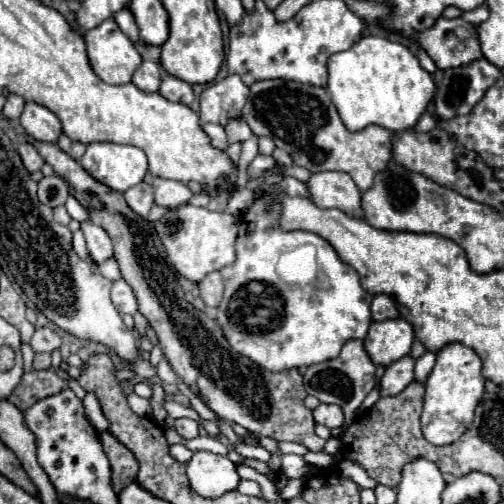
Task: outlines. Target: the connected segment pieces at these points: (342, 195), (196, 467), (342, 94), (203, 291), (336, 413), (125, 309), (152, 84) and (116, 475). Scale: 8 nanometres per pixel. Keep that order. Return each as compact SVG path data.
M322 171L314 173L308 181L308 189L312 201L324 209L340 209L350 217L364 217L362 211L362 193L358 191L356 183L352 183L350 175L338 171Z
M196 451L186 465L186 473L192 489L206 499L218 499L220 495L234 491L240 483L236 465L228 457L208 451Z
M368 35L368 37L362 37L360 41L356 41L350 49L334 53L328 59L328 87L326 89L332 97L344 125L350 131L362 131L368 125L380 125L390 131L406 131L418 123L420 115L426 111L430 99L434 97L436 87L434 87L432 75L420 67L418 57L408 47L404 47L402 43L388 41L384 37Z
M218 271L214 273L208 273L200 283L200 297L202 301L206 303L206 307L218 307L220 305L220 299L222 299L222 293L224 293L224 279L220 277Z
M318 405L314 409L314 419L320 425L326 425L328 429L336 429L344 423L344 413L336 405Z
M118 279L112 287L112 303L116 305L116 309L120 313L130 313L134 315L138 311L138 301L136 301L136 295L132 291L132 287L124 281L124 279Z
M144 61L134 73L132 83L144 93L156 93L160 89L160 77L162 77L160 65L154 61Z
M108 431L100 433L100 443L104 447L104 453L110 459L110 467L112 467L112 487L114 491L120 495L120 491L124 487L128 487L128 483L132 483L136 479L138 473L138 461L134 459L134 455L116 439L112 437Z

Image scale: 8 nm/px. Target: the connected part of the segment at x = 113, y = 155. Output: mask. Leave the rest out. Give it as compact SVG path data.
M90 143L80 165L100 183L114 191L128 191L144 181L148 161L142 149L118 143Z

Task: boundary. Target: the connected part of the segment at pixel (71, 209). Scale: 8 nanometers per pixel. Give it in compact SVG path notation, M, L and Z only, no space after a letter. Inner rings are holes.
M72 195L68 197L68 201L66 201L66 209L68 209L68 215L72 217L72 219L76 219L76 221L80 221L80 223L84 223L84 221L88 221L90 217L88 217L88 211L78 203L78 199L74 199Z

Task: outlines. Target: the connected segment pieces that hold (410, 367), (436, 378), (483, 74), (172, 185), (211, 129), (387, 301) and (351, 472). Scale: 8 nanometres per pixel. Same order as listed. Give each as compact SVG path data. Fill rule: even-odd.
M406 355L404 359L398 359L386 367L380 379L380 395L382 397L398 395L412 381L414 381L414 359Z
M450 343L436 353L436 365L426 379L426 395L424 395L424 413L422 413L422 433L432 445L448 445L454 443L472 423L474 409L484 395L484 377L480 373L482 361L480 357L462 343Z
M478 59L466 67L446 69L434 97L436 115L440 119L466 115L498 77L500 69L486 59Z
M154 177L152 187L154 187L156 205L164 205L170 209L184 205L192 197L192 191L180 181L172 181L172 179L164 181L162 177Z
M204 123L202 125L204 133L210 137L210 143L218 149L226 149L226 133L224 133L224 127L222 125L216 125L216 123Z
M386 293L374 295L372 305L370 305L370 311L372 311L372 319L374 319L374 321L386 321L386 319L398 317L396 303L394 303L394 299L392 299L390 295L386 295Z
M344 459L344 461L338 463L338 469L340 469L340 475L352 479L362 489L374 489L376 487L376 481L372 477L368 477L364 467L360 467L358 463L352 463L352 461Z

